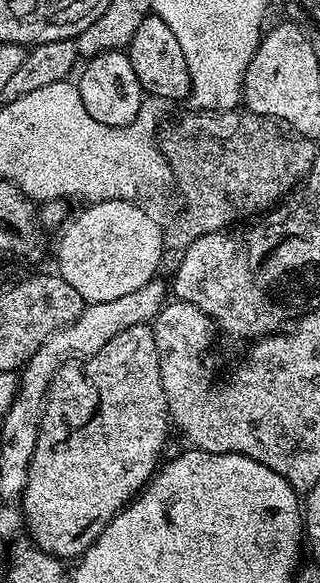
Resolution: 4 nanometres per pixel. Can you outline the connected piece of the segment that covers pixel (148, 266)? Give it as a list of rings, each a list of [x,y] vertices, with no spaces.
[[[106,199],[103,203],[83,206],[78,216],[71,218],[61,228],[62,240],[58,243],[57,274],[61,275],[87,304],[114,301],[127,293],[136,293],[147,286],[146,283],[158,271],[162,263],[162,227],[137,202],[128,199]]]

